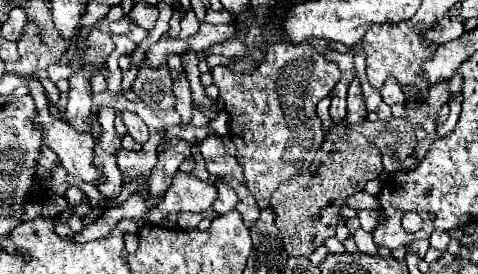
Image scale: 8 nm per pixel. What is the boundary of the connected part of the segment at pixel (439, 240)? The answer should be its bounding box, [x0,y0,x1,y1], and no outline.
[430,230,450,250]

